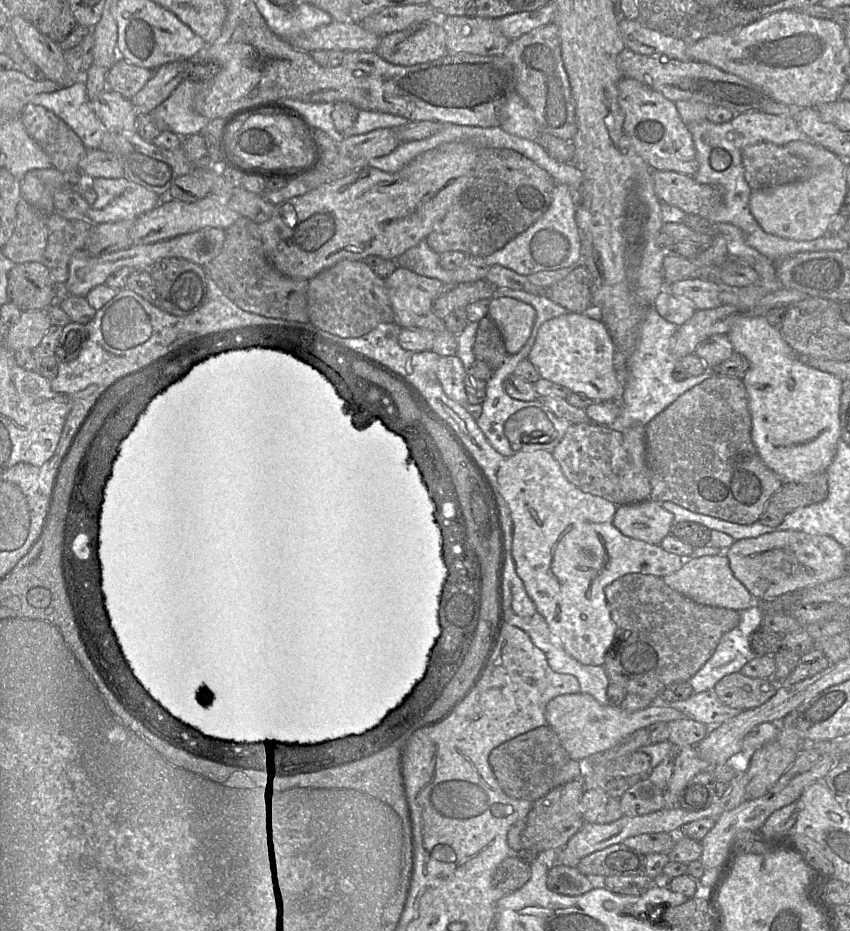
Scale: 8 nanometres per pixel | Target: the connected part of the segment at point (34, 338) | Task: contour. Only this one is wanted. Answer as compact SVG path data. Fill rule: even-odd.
M46 309L21 312L19 320L8 328L5 347L13 352L22 348L32 350L40 345L51 325Z

